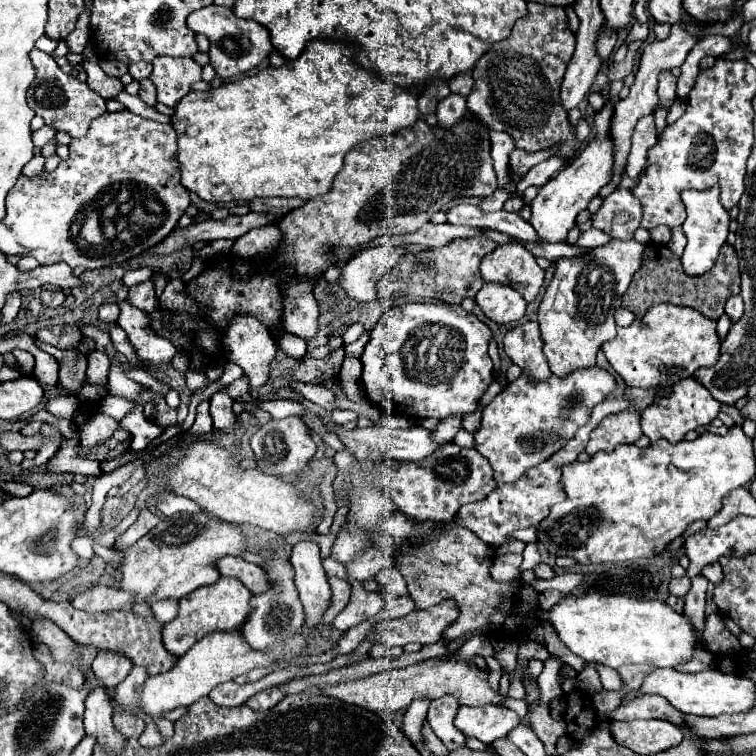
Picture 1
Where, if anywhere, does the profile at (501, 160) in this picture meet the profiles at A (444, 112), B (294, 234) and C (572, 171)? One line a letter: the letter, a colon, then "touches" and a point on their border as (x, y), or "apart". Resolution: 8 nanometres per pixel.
A: apart
B: touches (492, 159)
C: apart

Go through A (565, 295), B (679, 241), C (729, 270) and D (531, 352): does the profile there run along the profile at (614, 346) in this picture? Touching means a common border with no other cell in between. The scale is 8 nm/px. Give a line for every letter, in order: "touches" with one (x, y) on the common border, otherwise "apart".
A: touches (610, 339)
B: apart
C: touches (681, 305)
D: apart

